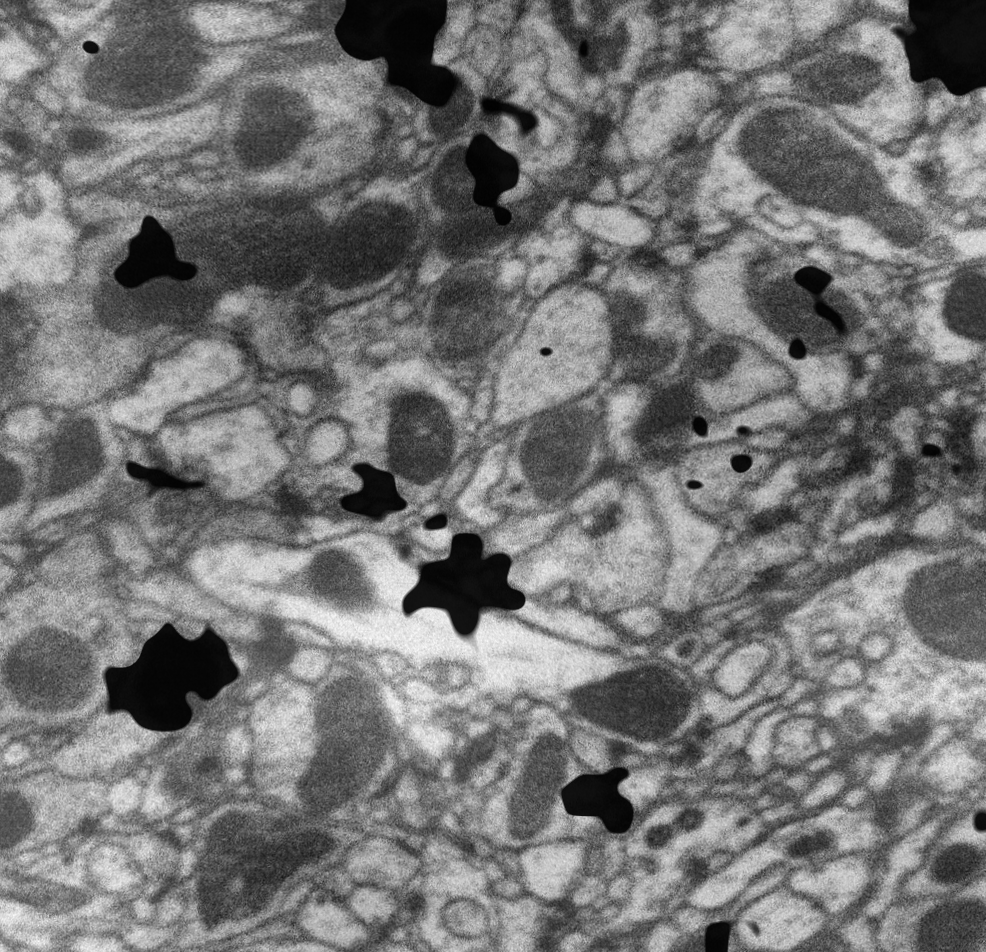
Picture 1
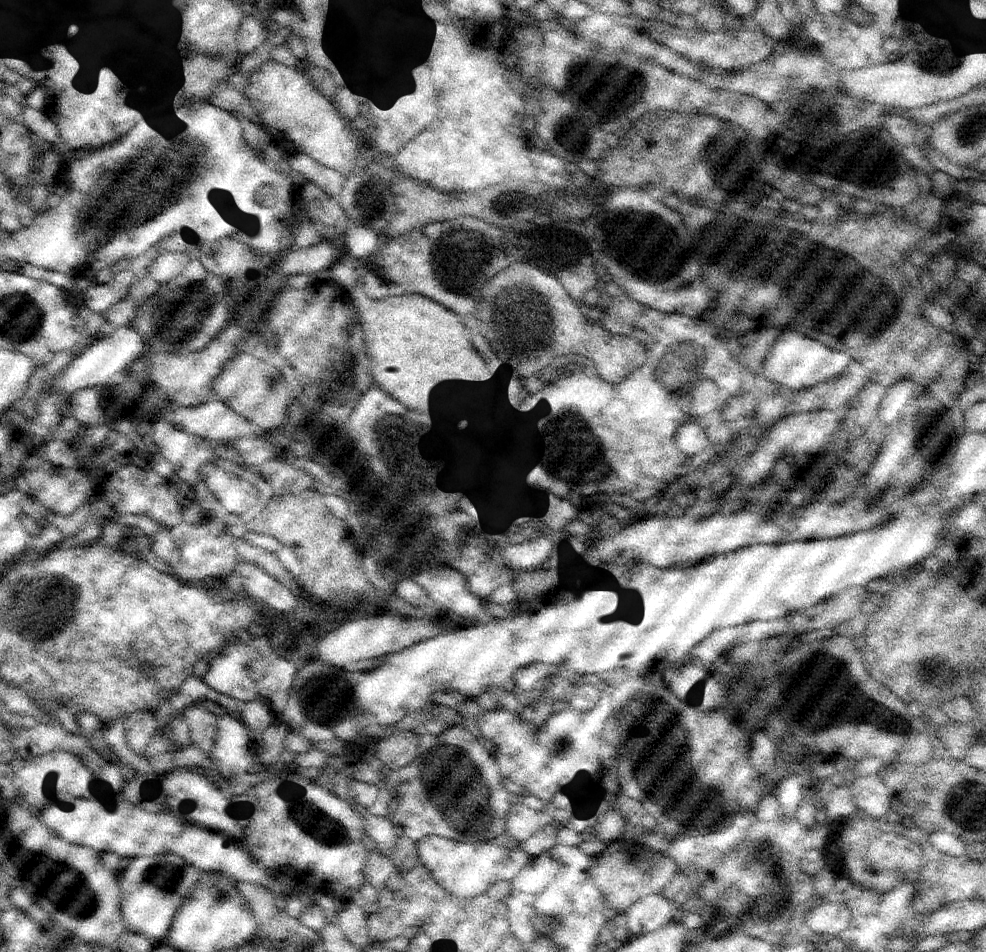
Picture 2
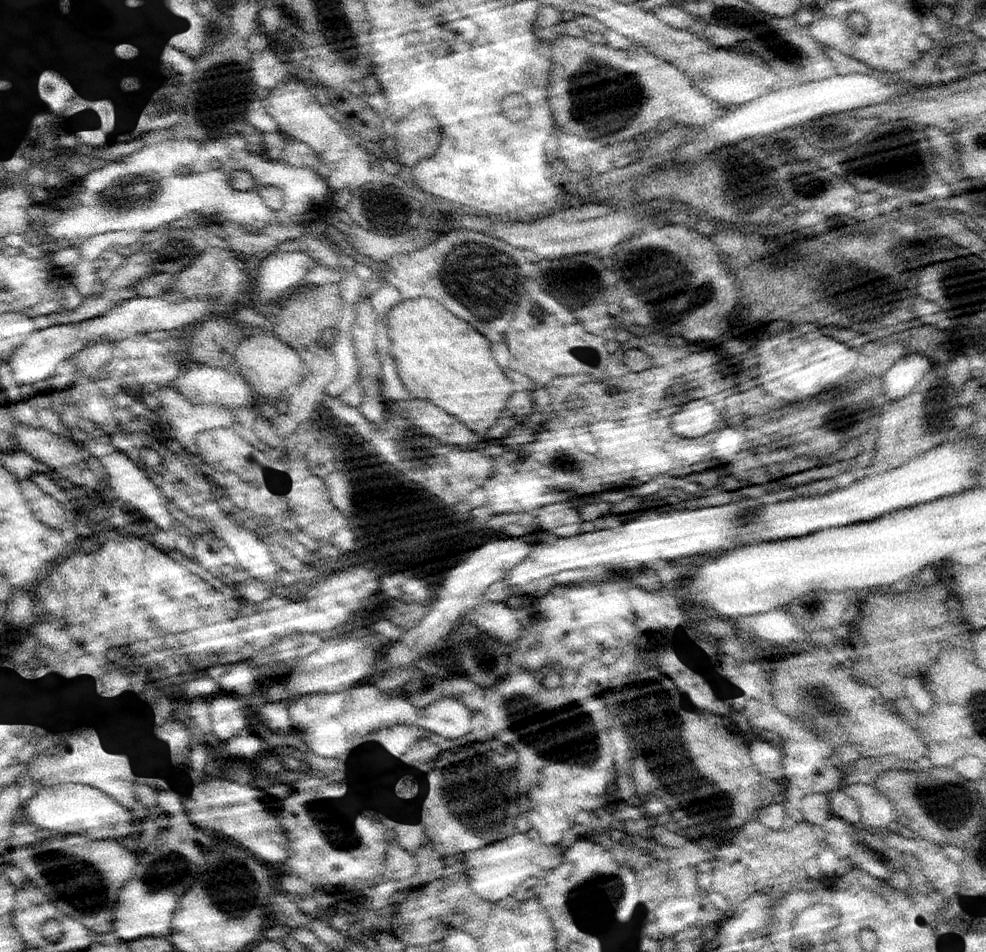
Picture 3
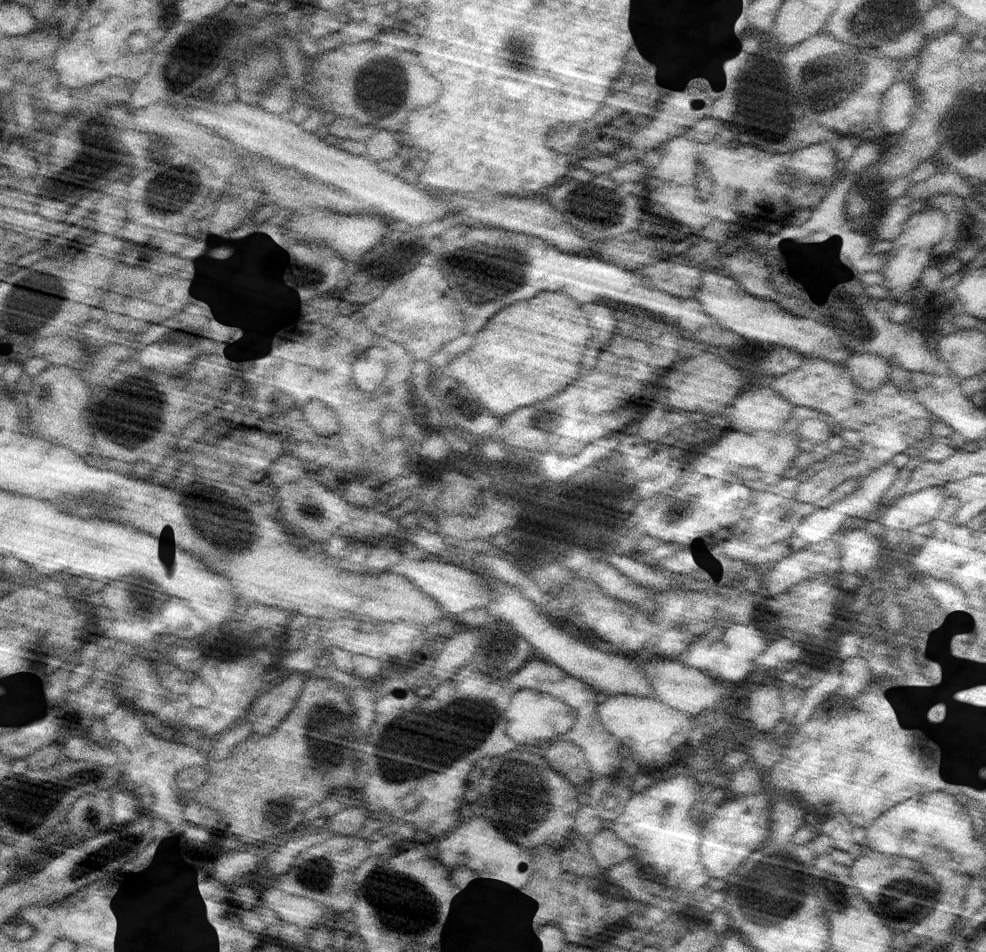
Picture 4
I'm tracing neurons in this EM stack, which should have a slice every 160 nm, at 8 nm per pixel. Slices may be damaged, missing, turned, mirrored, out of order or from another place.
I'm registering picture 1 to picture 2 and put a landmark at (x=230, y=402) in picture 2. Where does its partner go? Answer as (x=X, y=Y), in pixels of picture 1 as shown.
(x=749, y=387)

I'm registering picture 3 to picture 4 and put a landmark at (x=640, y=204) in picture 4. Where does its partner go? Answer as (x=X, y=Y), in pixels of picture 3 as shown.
(x=352, y=206)

